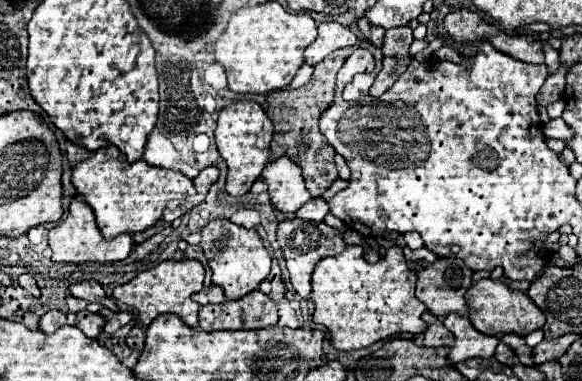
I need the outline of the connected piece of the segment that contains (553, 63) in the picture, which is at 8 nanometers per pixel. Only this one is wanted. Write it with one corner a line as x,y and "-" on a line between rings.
543,43
543,51
545,51
545,65
549,67
549,73
555,73
555,69
561,65
559,51
553,49
549,43

